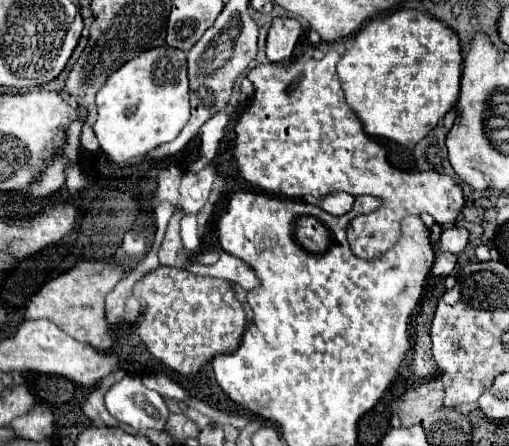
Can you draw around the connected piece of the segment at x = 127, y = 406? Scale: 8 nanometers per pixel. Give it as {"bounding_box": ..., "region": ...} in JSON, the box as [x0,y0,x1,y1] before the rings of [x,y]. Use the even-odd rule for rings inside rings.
{"bounding_box":[106,376,170,430],"region":[[[124,376],[106,392],[108,412],[134,430],[164,430],[170,410],[164,398],[148,390],[136,376]]]}

